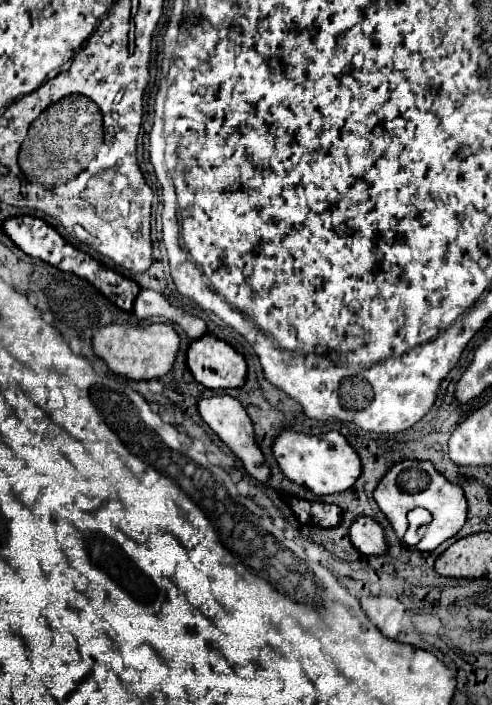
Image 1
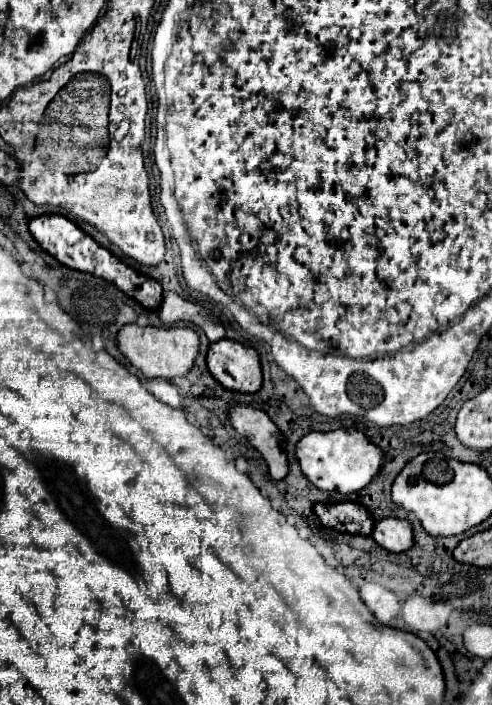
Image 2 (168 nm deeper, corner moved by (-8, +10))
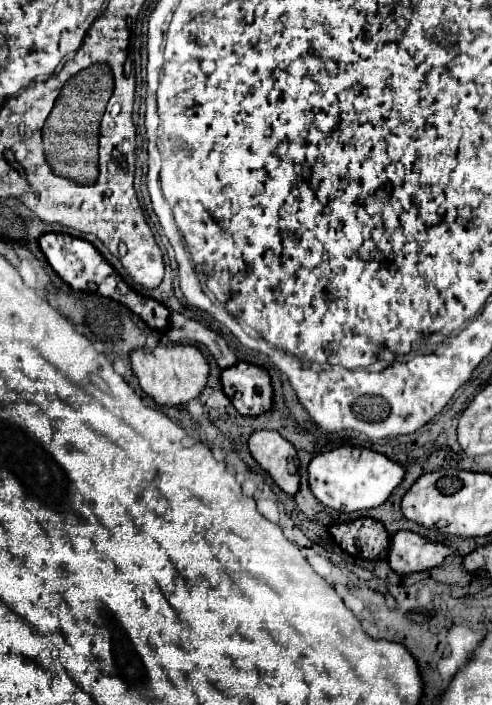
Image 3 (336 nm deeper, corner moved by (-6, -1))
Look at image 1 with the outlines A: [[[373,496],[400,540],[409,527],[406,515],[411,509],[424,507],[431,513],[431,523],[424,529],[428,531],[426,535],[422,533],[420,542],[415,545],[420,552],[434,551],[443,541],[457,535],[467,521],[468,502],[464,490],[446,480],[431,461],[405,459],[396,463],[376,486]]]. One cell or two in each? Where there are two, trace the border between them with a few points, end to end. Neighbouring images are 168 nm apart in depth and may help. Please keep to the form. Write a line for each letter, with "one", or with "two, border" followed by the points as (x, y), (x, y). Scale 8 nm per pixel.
A: one

